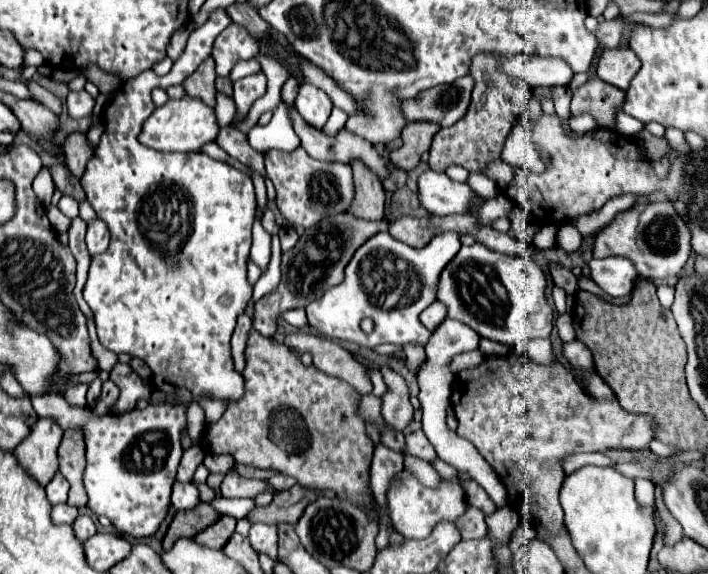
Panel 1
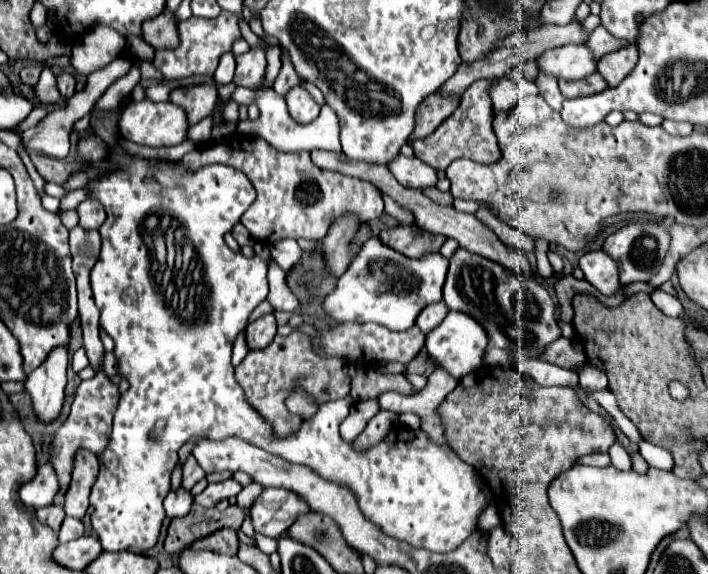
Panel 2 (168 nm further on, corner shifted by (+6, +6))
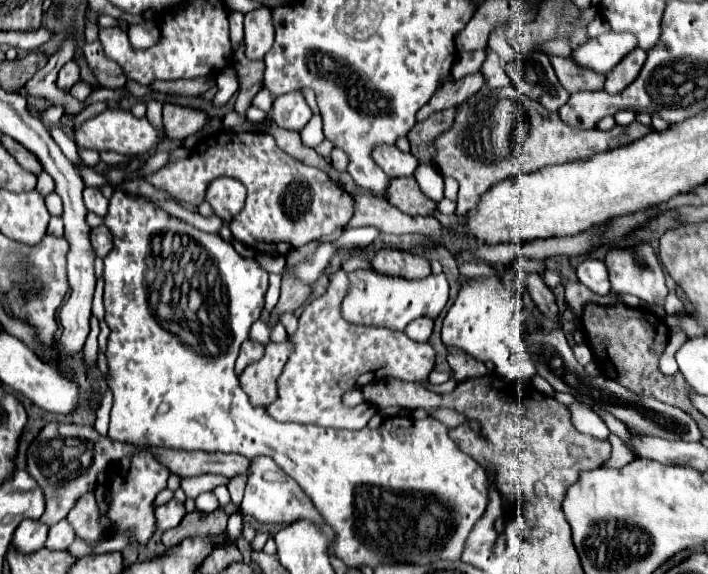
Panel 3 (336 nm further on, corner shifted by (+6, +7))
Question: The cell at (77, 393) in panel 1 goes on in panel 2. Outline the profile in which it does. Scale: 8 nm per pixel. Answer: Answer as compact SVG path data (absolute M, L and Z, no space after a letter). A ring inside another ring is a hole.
M44 461L38 465L38 473L34 481L22 485L20 489L20 499L24 505L32 507L46 507L54 501L54 497L60 493L60 483L58 475L52 467L52 461Z

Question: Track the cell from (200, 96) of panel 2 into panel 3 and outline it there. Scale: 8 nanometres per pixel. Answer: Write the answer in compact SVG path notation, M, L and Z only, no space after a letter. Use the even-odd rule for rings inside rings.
M164 104L162 116L164 116L166 138L174 140L174 142L186 140L188 136L200 132L202 126L206 124L206 114L204 112L174 106L174 104Z

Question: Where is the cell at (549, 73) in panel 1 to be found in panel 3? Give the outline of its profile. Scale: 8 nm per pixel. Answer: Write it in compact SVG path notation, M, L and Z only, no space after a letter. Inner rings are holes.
M608 32L598 38L588 40L572 52L572 60L584 64L586 68L594 68L596 72L610 72L626 54L630 54L638 46L638 40L630 32Z

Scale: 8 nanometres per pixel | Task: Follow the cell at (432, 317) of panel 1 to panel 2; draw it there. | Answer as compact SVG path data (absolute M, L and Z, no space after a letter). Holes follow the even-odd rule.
M444 301L432 303L426 309L422 309L422 313L416 319L416 325L420 327L422 333L428 333L430 329L434 329L446 317L446 313L448 313L448 307L446 307Z

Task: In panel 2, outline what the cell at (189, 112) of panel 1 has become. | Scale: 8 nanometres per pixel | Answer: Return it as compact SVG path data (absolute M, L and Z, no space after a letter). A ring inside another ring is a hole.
M150 99L138 101L138 103L130 103L118 121L118 131L120 135L138 145L148 145L148 147L172 147L172 145L180 145L182 141L186 141L188 137L188 119L186 119L186 111L180 105L174 105L170 101L164 103L154 103Z

